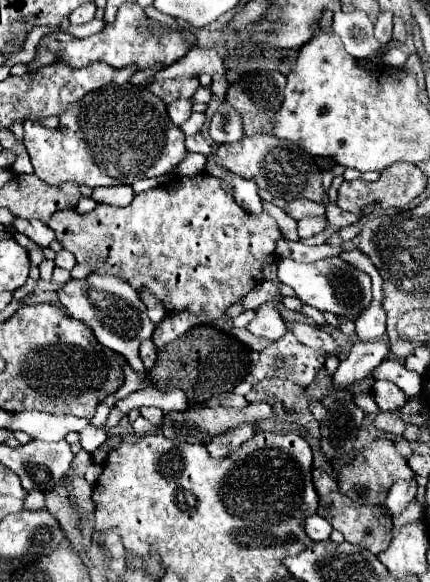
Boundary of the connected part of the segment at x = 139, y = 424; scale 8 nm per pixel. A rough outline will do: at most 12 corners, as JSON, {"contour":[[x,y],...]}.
{"contour":[[137,409],[129,413],[129,423],[137,435],[157,431],[157,425],[143,419]]}

